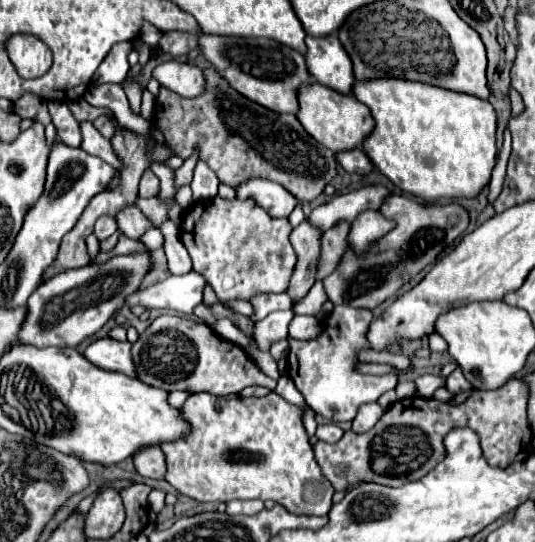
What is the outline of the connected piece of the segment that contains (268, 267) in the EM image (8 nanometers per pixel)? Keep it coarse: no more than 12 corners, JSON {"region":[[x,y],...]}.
{"region":[[219,195],[181,241],[221,303],[287,291],[287,217]]}

